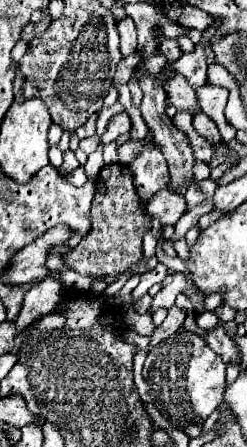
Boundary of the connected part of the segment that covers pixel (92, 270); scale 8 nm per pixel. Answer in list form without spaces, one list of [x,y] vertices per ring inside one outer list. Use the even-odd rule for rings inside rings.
[[[113,163],[113,165],[105,165],[99,175],[97,175],[97,191],[95,191],[95,199],[91,205],[91,231],[81,239],[81,243],[71,249],[69,253],[63,253],[63,261],[67,263],[69,269],[81,273],[81,275],[89,275],[89,277],[105,277],[105,275],[119,275],[121,271],[129,269],[131,265],[135,265],[137,261],[141,261],[143,257],[143,237],[151,227],[153,217],[147,215],[147,211],[141,207],[141,201],[137,197],[137,189],[133,187],[133,177],[127,165],[121,163]]]

